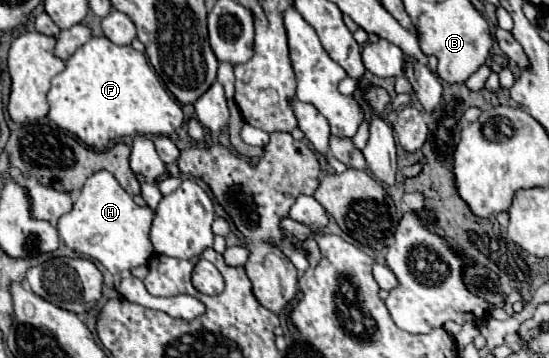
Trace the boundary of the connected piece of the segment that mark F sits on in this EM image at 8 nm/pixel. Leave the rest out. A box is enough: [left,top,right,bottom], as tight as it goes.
[47,37,183,149]

